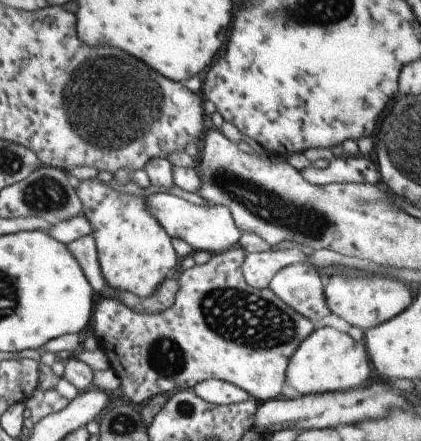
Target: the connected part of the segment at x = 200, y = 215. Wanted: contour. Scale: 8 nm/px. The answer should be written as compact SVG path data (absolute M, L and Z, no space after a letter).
M158 193L146 198L150 212L172 240L187 242L194 252L205 251L212 255L234 248L241 239L230 211L218 205L197 205L177 196Z

